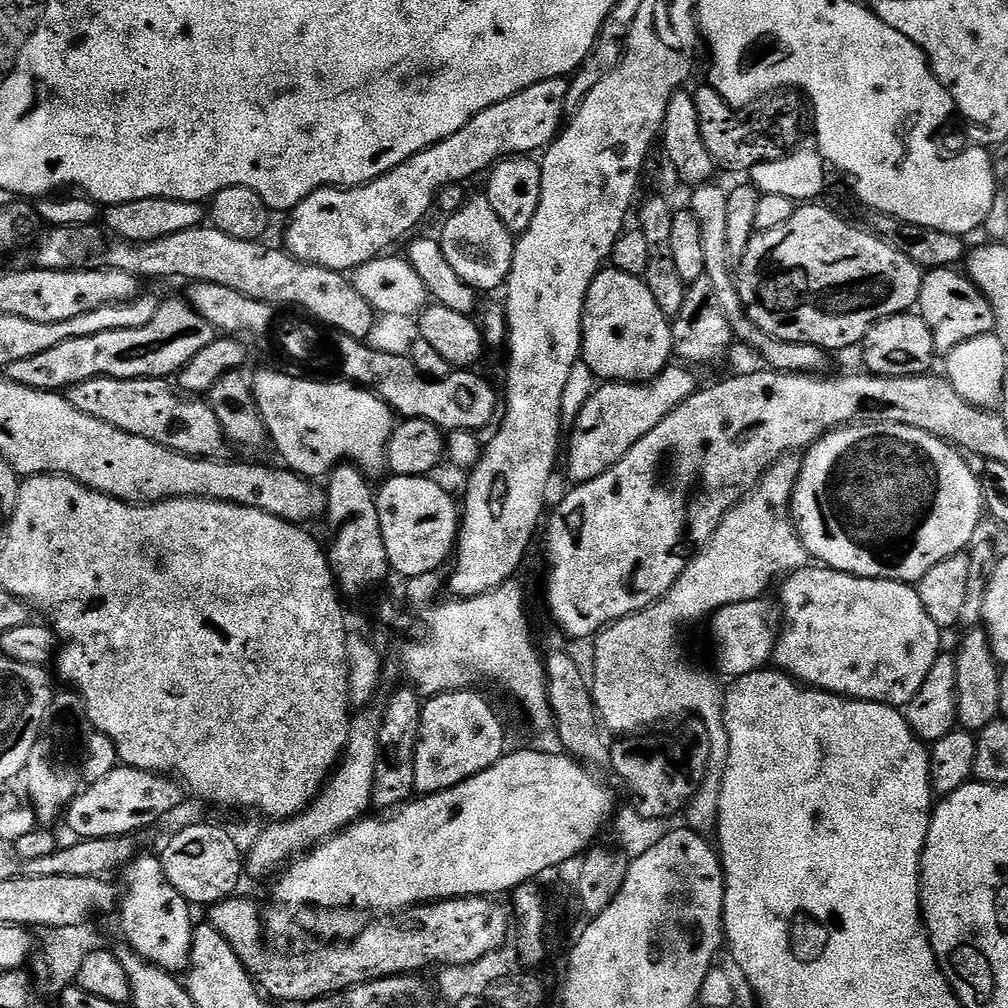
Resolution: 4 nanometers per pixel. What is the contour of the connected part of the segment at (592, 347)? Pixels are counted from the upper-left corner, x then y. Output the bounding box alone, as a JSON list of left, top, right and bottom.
[582,266,673,382]

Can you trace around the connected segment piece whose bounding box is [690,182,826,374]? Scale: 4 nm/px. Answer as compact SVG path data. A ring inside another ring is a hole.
M709 182L695 189L691 195L690 210L702 226L702 251L706 257L704 274L710 278L710 282L714 282L714 290L718 293L722 311L726 314L726 322L730 322L733 337L739 343L741 340L742 343L749 344L768 363L765 365L773 372L819 373L820 367L824 364L824 356L826 357L825 349L813 344L791 344L785 340L775 340L773 336L767 336L744 311L740 291L736 288L737 277L734 275L734 261L730 258L726 246L726 230L730 227L726 223L726 214L730 211L726 206L728 192L720 189L716 182Z

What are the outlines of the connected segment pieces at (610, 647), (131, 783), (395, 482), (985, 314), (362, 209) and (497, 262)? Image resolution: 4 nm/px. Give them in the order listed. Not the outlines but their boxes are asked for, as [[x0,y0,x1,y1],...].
[[590,470,810,836],[66,766,186,840],[376,475,459,578],[918,267,996,354],[283,78,569,274],[438,194,516,293]]

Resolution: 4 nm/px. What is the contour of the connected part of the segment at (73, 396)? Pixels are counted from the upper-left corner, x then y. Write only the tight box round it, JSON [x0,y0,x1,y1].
[66,376,226,457]

